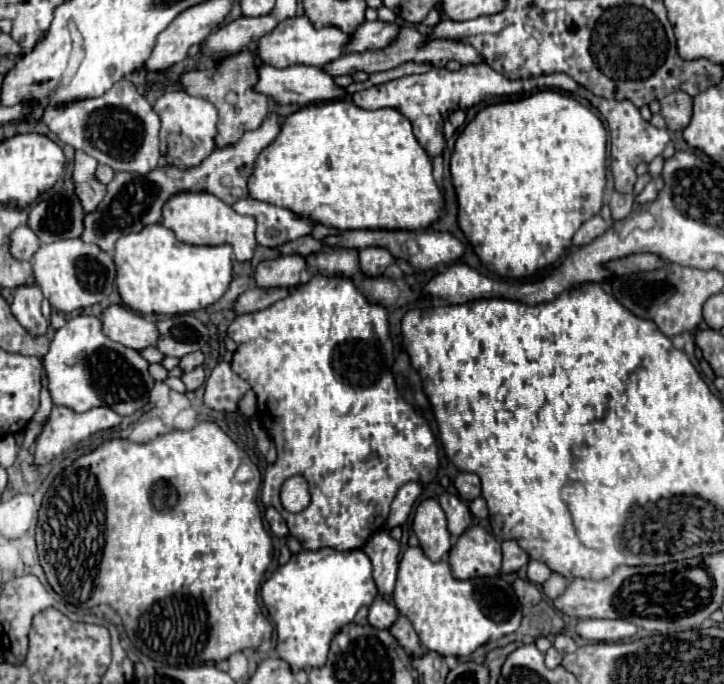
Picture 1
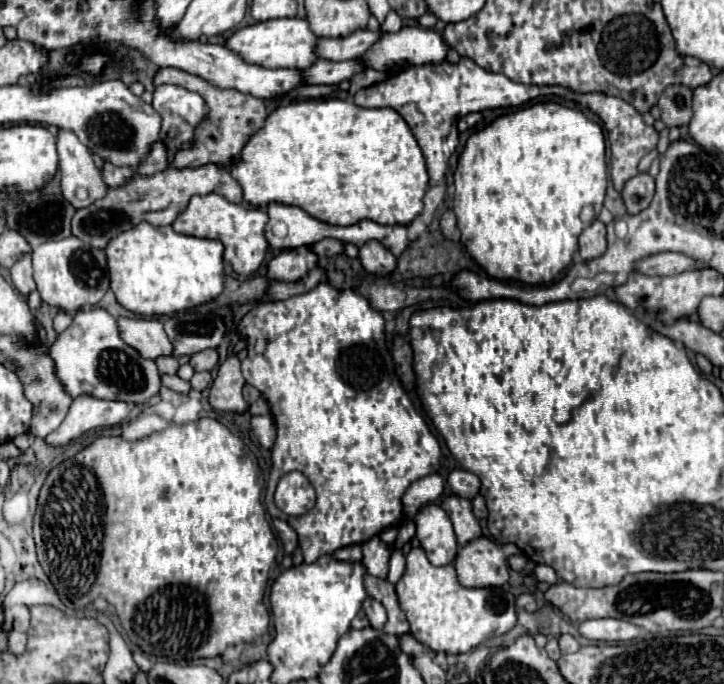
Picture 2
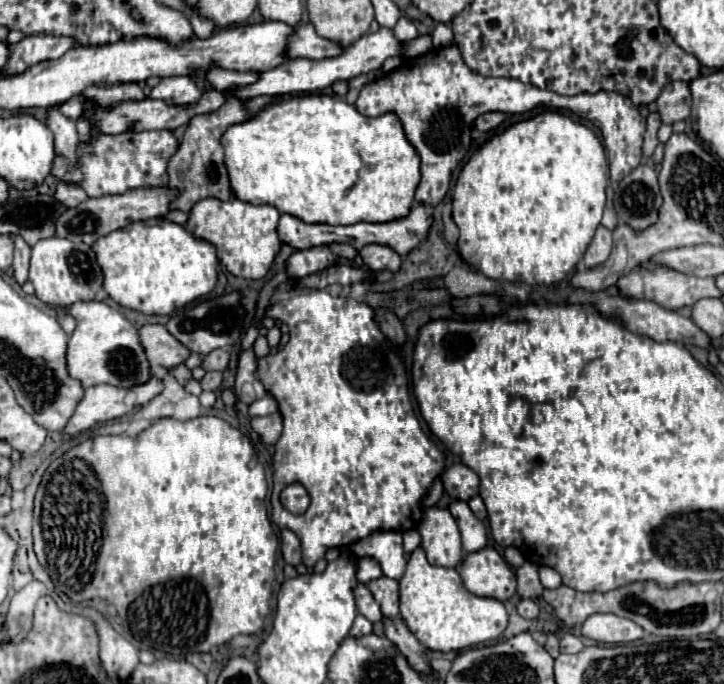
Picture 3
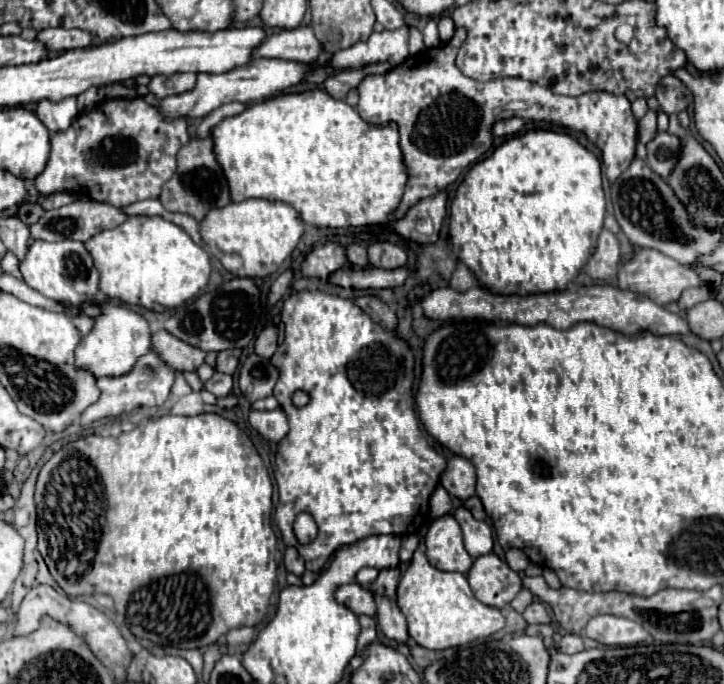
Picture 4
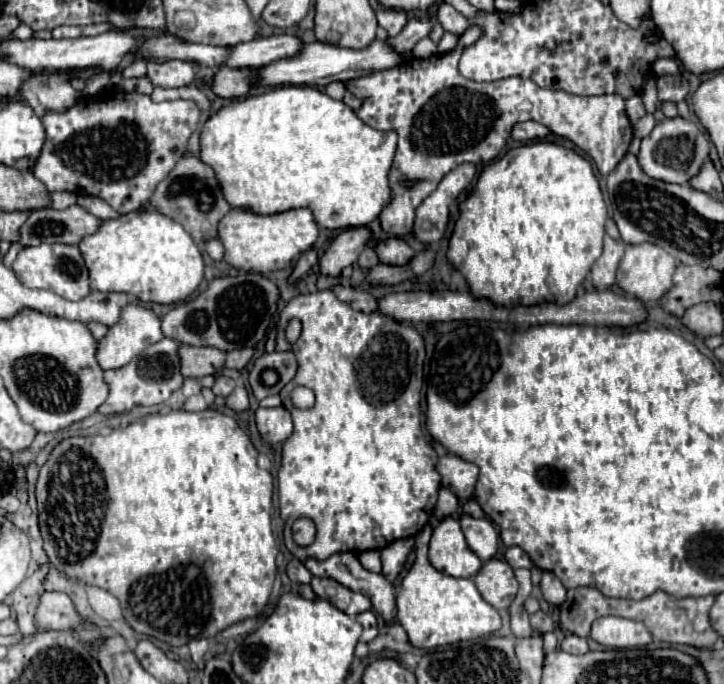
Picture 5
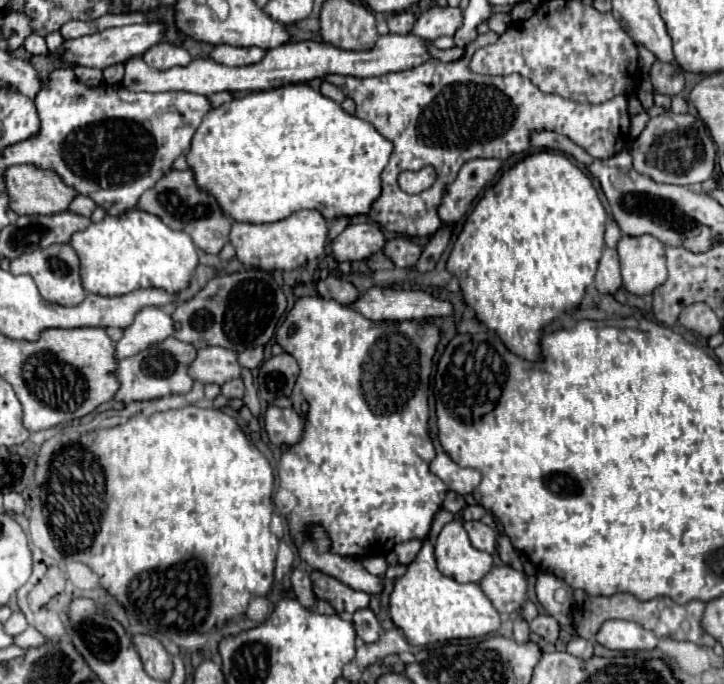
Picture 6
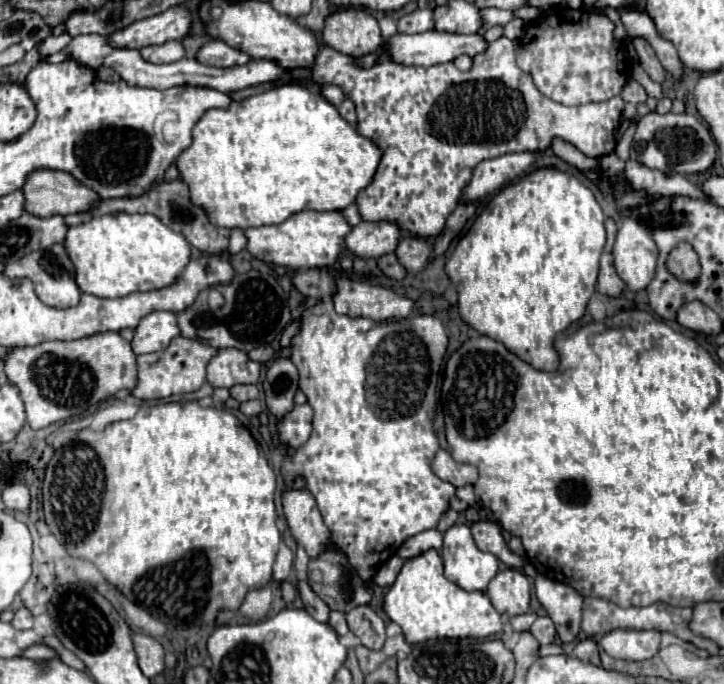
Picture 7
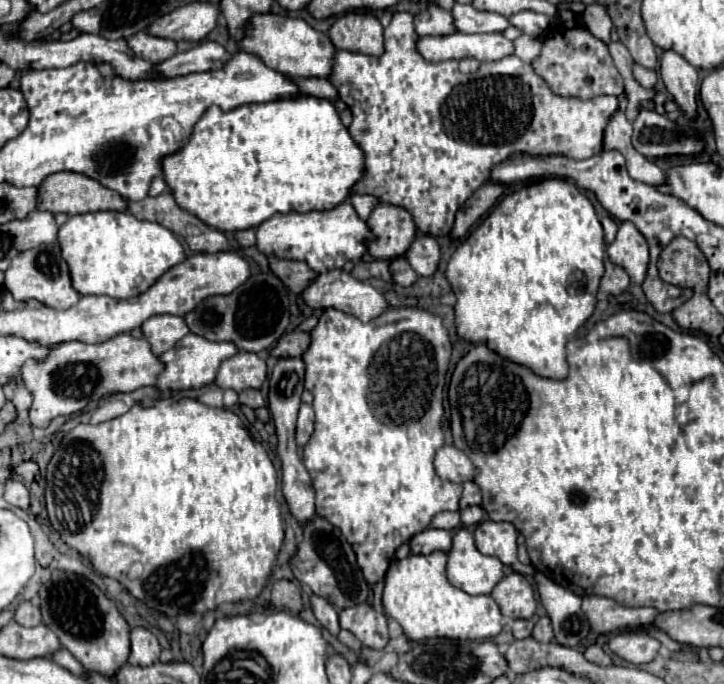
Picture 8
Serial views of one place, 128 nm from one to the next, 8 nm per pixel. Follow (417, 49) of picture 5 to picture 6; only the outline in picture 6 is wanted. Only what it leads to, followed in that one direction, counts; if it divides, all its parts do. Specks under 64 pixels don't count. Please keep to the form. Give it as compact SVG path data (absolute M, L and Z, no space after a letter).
M426 42L426 50L428 50L428 54L430 54L432 58L438 58L438 60L442 60L442 62L454 62L454 60L462 58L462 54L464 54L464 50L460 50L460 48L440 50L440 48L434 46L434 42Z

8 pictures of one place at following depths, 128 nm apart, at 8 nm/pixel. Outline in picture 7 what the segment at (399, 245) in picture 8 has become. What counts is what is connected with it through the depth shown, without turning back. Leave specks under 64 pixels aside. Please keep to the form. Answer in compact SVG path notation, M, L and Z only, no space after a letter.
M360 222L344 236L344 246L358 258L380 258L394 252L400 232L390 222Z

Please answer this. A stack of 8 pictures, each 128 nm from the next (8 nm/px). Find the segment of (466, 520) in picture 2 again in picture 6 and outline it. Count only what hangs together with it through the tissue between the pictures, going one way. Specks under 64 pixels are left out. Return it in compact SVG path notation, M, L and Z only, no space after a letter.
M464 522L468 538L476 550L492 554L496 550L496 532L482 522Z

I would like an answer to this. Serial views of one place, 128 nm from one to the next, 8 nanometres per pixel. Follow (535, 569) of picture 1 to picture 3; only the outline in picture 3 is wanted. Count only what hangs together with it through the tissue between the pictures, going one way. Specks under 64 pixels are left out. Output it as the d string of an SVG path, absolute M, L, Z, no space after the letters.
M548 566L540 568L540 580L542 580L544 588L558 588L562 584L560 574L554 568L548 568Z

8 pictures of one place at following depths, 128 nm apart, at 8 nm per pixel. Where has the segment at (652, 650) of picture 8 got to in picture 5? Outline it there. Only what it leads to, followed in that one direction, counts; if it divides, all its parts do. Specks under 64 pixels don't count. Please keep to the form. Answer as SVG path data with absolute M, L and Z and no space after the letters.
M618 616L598 618L592 624L590 638L610 648L634 648L652 642L652 636L646 630L646 626L642 626L642 622Z

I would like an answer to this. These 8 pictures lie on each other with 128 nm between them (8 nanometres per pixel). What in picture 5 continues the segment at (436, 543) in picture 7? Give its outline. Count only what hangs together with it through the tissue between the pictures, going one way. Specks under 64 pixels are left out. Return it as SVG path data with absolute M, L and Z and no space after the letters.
M406 538L406 540L398 540L392 542L390 546L380 550L380 558L382 558L382 576L390 582L394 582L406 562L408 552L414 548L414 538Z

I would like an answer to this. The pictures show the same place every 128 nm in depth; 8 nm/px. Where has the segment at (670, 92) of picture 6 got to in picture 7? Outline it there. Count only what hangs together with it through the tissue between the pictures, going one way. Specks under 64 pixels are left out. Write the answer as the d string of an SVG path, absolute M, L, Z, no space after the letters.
M634 38L634 46L636 46L636 52L638 52L638 56L640 56L640 66L648 72L648 76L650 76L654 82L662 84L662 82L666 80L666 70L664 70L662 64L658 62L652 46L650 46L646 40L642 40L642 38Z

